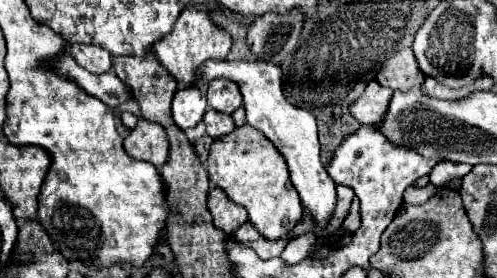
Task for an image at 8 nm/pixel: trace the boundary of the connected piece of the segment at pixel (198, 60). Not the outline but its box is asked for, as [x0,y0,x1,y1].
[154,4,232,84]

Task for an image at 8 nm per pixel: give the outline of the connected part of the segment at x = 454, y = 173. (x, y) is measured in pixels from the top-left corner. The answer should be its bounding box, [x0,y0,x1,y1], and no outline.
[430,161,470,188]

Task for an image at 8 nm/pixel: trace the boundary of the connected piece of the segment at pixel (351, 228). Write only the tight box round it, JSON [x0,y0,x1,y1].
[342,196,361,233]

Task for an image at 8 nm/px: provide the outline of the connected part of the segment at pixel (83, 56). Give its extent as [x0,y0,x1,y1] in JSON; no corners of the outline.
[70,44,112,74]

